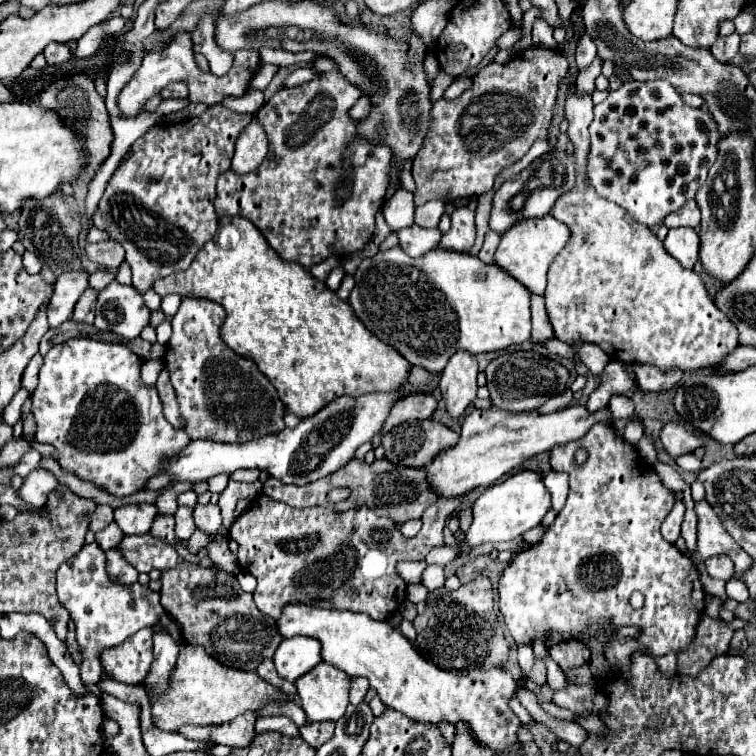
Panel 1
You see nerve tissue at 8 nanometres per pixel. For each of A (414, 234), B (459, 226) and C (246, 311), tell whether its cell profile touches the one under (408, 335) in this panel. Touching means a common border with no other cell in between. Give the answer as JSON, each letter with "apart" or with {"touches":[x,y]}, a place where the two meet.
{"A":{"touches":[416,257]},"B":{"touches":[453,250]},"C":{"touches":[376,335]}}

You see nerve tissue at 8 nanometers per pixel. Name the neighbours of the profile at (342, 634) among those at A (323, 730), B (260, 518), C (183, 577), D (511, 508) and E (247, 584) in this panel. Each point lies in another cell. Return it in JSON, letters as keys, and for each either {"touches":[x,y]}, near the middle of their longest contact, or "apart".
{"A":"apart","B":{"touches":[331,609]},"C":{"touches":[279,631]},"D":"apart","E":"apart"}

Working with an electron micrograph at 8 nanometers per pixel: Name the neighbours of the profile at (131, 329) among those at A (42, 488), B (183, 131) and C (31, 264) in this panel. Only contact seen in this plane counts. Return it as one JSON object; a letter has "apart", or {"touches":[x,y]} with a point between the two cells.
{"A":"apart","B":{"touches":[135,288]},"C":"apart"}

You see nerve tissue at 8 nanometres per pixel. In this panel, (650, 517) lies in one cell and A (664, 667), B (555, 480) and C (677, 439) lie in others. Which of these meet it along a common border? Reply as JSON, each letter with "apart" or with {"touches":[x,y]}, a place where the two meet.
{"A":{"touches":[667,654]},"B":{"touches":[564,503]},"C":"apart"}

